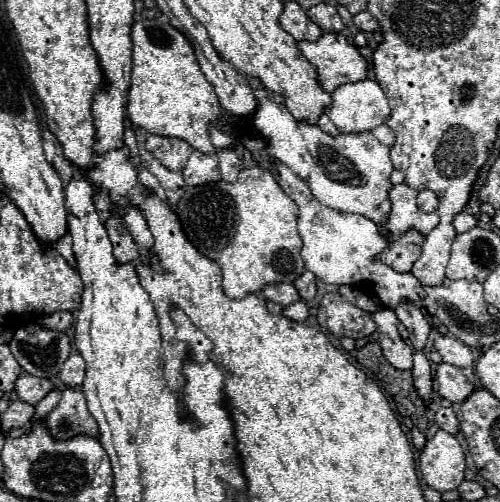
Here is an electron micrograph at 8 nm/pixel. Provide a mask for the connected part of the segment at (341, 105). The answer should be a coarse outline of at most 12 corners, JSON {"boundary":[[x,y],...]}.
{"boundary":[[378,82],[338,86],[324,114],[340,132],[388,120]]}

